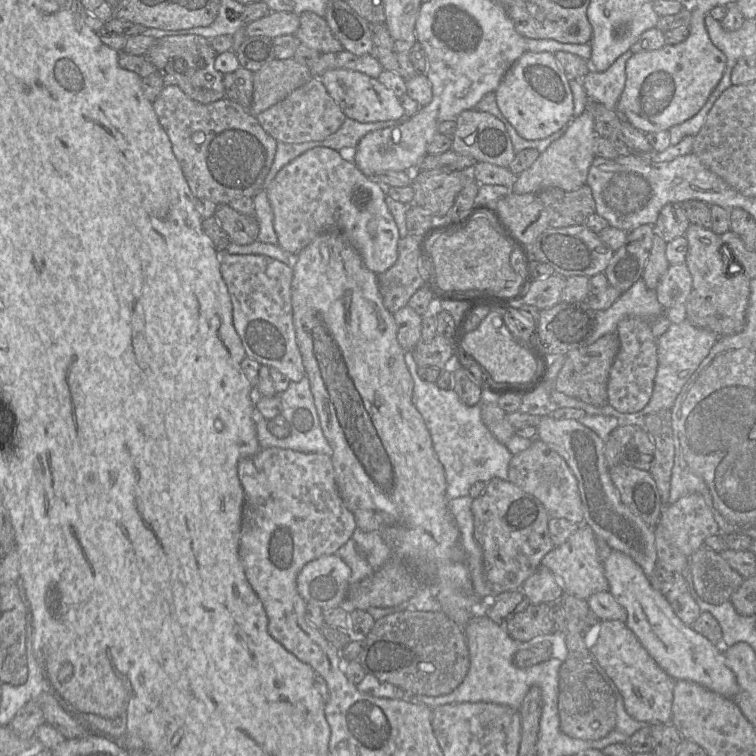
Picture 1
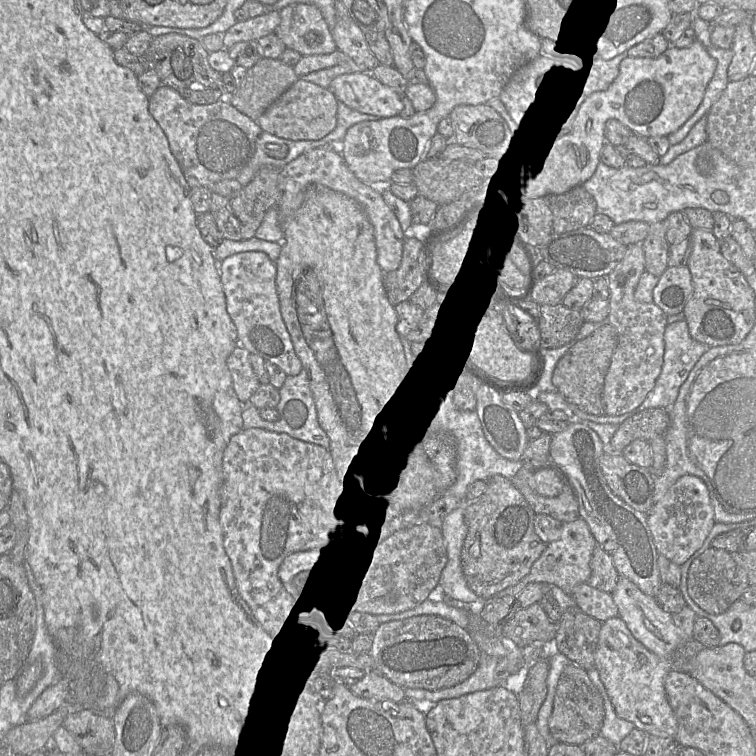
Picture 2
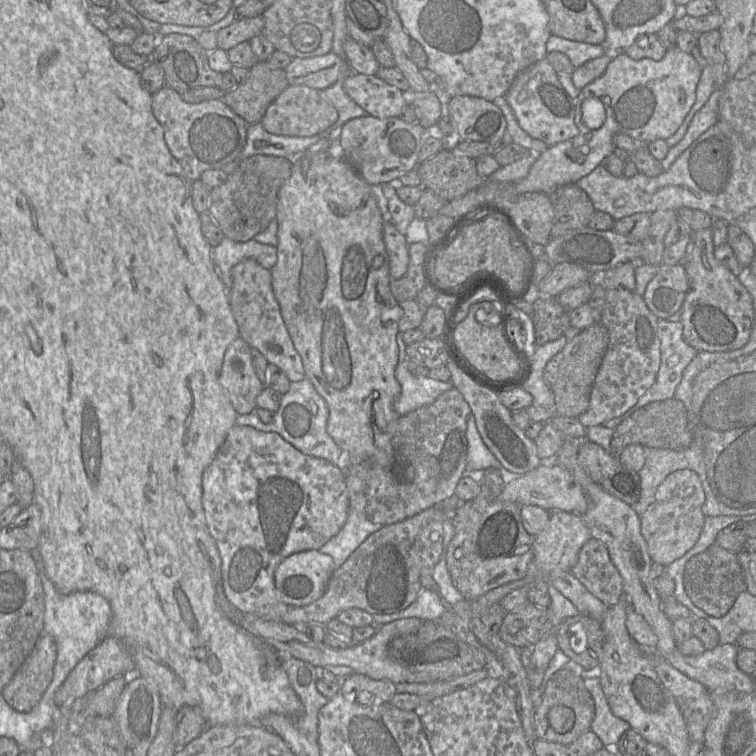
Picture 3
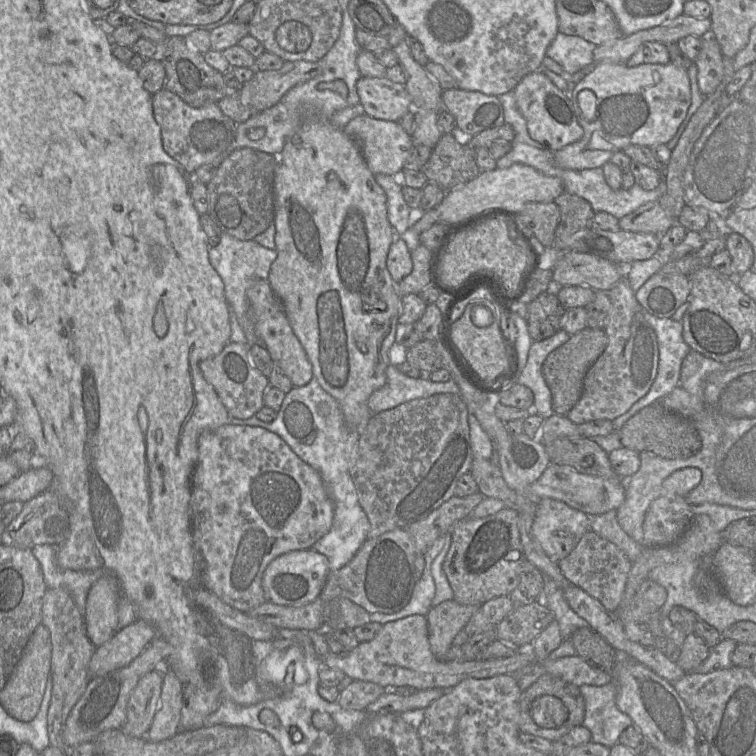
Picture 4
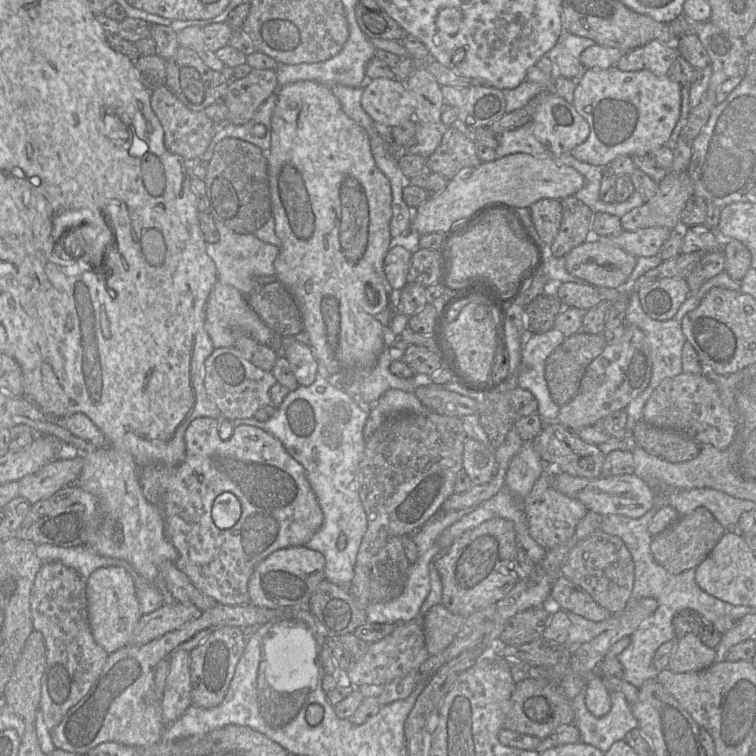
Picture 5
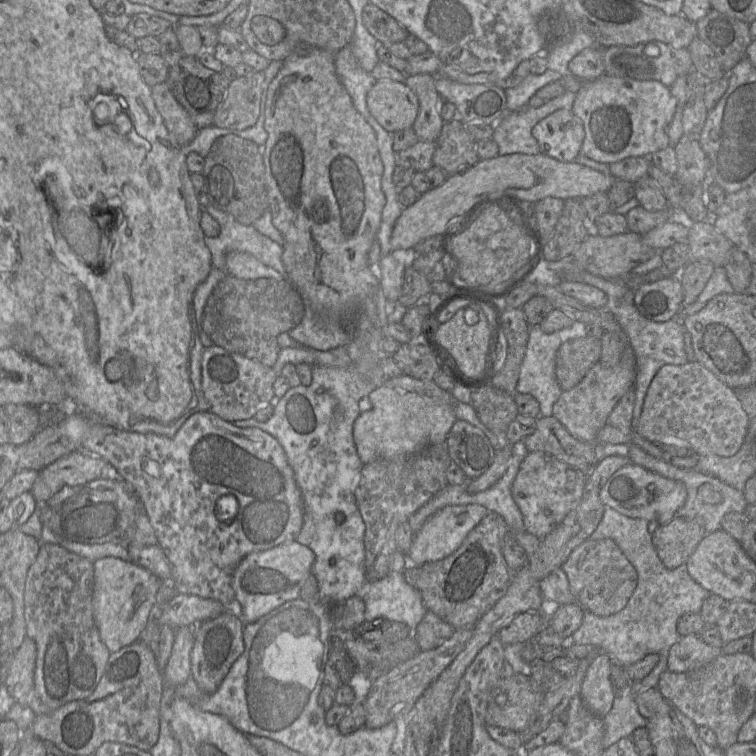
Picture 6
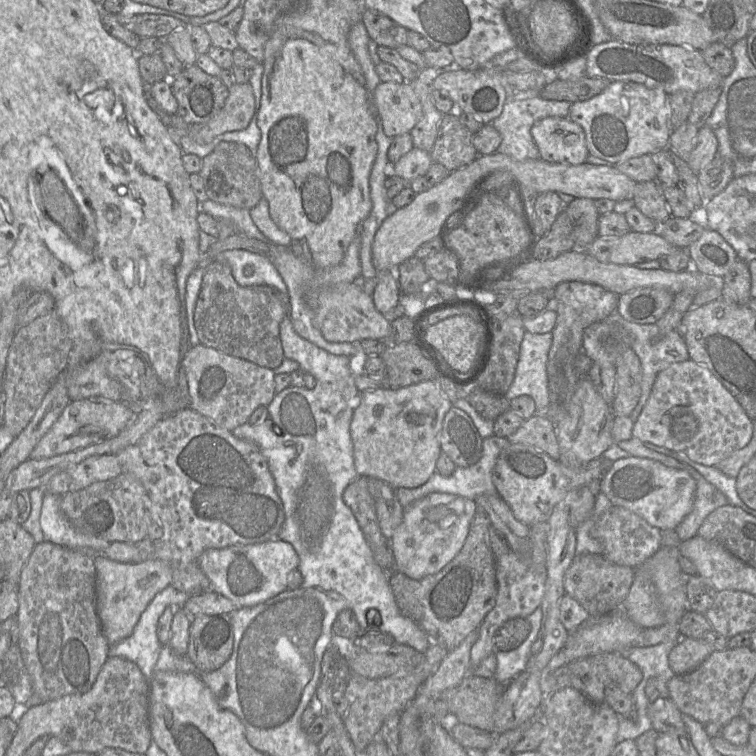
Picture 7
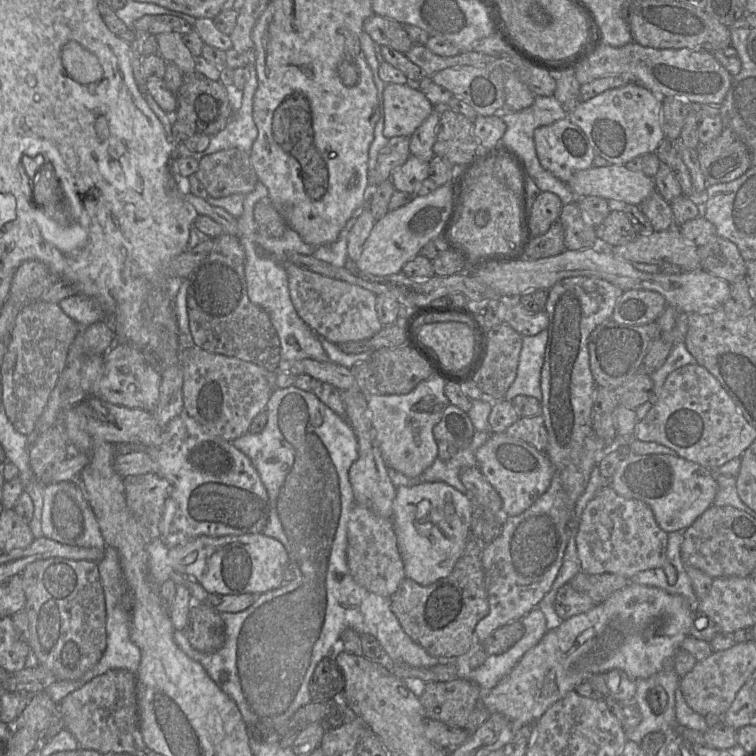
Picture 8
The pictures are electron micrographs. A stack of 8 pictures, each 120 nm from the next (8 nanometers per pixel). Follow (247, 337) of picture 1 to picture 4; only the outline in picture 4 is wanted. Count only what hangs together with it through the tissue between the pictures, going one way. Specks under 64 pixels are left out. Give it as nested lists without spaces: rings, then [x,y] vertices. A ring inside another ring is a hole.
[[[267,279],[256,281],[247,290],[247,298],[255,324],[256,335],[259,339],[257,344],[262,344],[268,350],[272,361],[279,364],[294,387],[306,385],[313,377],[312,364],[295,335],[283,305],[275,295],[269,281]]]

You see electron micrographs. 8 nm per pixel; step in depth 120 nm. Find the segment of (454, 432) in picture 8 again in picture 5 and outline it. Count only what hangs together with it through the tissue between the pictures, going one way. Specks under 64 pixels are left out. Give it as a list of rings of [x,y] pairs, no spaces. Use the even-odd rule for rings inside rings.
[[[467,438],[463,449],[463,470],[473,485],[490,482],[495,473],[495,457],[492,448]]]

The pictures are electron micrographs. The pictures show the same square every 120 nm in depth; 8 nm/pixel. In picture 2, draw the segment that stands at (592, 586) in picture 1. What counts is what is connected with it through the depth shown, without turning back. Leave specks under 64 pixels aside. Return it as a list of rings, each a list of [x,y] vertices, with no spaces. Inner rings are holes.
[[[581,517],[575,521],[563,523],[559,538],[547,544],[545,550],[531,566],[529,573],[516,584],[509,586],[495,596],[517,597],[528,583],[555,585],[572,595],[574,587],[581,583],[587,583],[591,575],[590,561],[597,544],[588,524]]]

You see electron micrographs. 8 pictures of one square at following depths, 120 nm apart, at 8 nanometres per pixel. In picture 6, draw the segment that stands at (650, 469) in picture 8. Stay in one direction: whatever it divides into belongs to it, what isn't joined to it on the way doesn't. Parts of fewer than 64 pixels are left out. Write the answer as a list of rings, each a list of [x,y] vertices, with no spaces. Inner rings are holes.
[[[630,462],[612,474],[600,490],[599,497],[604,506],[627,517],[643,518],[662,525],[676,517],[676,512],[686,501],[687,490],[681,481],[665,478]]]

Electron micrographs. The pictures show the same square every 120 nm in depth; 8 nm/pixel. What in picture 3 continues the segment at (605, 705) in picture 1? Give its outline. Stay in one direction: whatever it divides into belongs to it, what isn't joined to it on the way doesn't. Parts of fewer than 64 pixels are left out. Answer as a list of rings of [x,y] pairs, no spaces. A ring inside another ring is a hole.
[[[561,668],[547,682],[541,702],[535,708],[537,738],[567,746],[590,730],[594,715],[594,699],[585,686],[584,678],[569,669]]]

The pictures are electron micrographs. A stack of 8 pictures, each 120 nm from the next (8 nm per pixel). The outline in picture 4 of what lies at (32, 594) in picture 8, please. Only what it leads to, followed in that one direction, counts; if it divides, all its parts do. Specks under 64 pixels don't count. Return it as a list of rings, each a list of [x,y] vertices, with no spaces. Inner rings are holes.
[[[46,589],[42,600],[41,624],[48,629],[52,644],[50,673],[53,685],[47,714],[49,743],[70,755],[71,748],[63,740],[63,731],[69,713],[91,680],[88,666],[96,647],[86,634],[83,615],[65,589]]]

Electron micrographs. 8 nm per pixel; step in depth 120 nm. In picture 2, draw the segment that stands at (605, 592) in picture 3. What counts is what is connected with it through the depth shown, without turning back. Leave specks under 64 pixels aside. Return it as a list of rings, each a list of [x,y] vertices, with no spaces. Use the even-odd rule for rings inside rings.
[[[597,544],[590,561],[591,575],[587,581],[592,587],[612,593],[616,587],[619,573],[614,567],[612,557]]]

